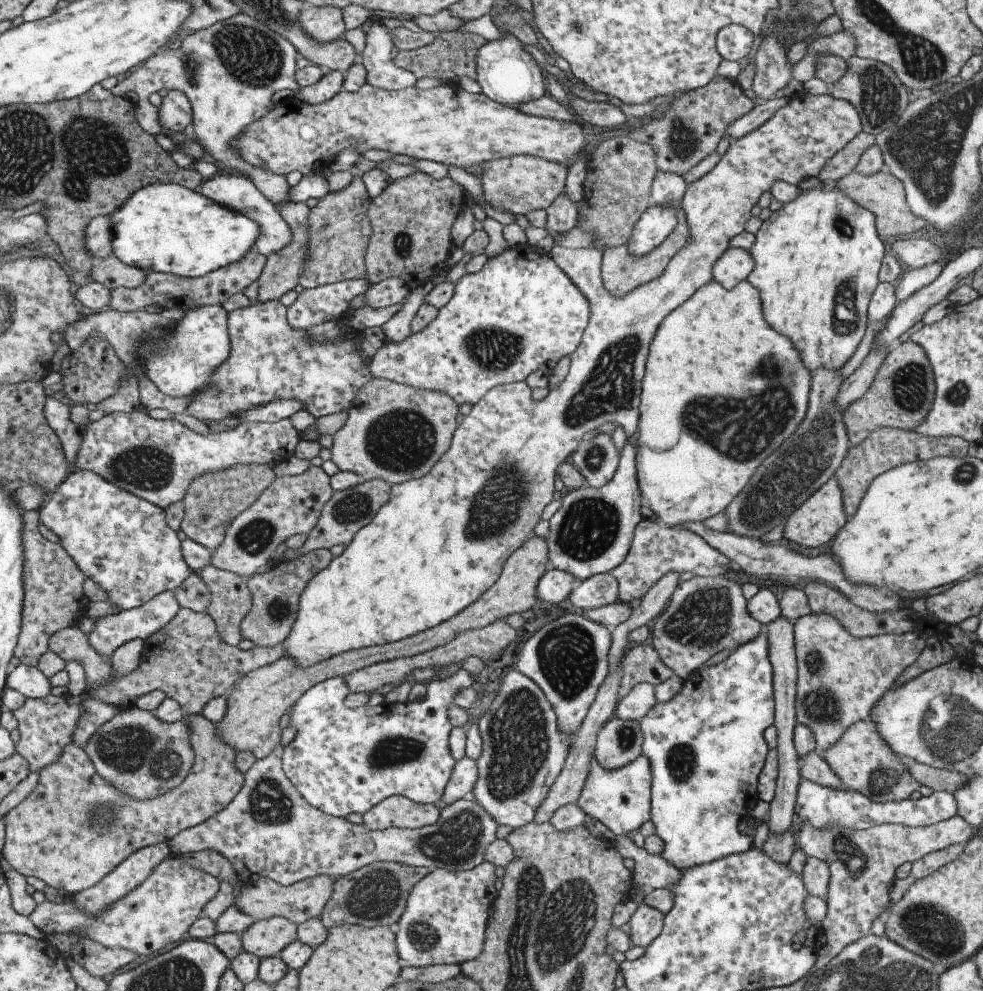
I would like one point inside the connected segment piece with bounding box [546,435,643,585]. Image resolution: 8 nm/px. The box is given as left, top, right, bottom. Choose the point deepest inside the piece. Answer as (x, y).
(589, 534)

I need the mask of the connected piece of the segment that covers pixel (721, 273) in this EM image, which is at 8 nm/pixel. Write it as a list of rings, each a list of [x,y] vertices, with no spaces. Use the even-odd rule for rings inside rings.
[[[728,246],[712,264],[712,280],[729,290],[742,280],[746,280],[753,269],[754,260],[748,250]]]

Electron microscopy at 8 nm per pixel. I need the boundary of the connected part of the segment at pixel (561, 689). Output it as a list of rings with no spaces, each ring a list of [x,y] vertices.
[[[567,611],[542,627],[535,628],[523,639],[519,646],[517,662],[514,669],[530,678],[541,689],[547,701],[550,702],[557,718],[558,727],[564,733],[574,732],[579,728],[587,709],[595,700],[596,692],[608,673],[608,648],[610,647],[610,631],[596,622],[583,616]]]

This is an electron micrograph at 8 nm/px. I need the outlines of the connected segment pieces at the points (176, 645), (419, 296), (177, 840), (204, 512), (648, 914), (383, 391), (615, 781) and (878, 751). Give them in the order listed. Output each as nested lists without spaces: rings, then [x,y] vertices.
[[[180,608],[162,629],[143,641],[137,668],[127,673],[127,676],[115,679],[110,667],[110,656],[100,657],[87,644],[86,636],[78,628],[69,626],[48,638],[48,650],[64,661],[79,660],[90,698],[114,704],[118,710],[133,706],[138,696],[159,689],[170,699],[176,700],[183,715],[200,714],[208,700],[225,696],[242,676],[284,656],[284,650],[279,645],[267,648],[254,646],[246,651],[228,645],[220,638],[214,620],[207,612]]]
[[[427,281],[421,287],[411,288],[411,294],[405,300],[401,310],[380,326],[387,342],[400,343],[411,334],[411,319],[415,311],[423,304],[423,297],[431,290],[432,286],[431,282]]]
[[[277,745],[267,756],[254,761],[242,774],[242,785],[237,794],[223,810],[205,822],[178,832],[167,842],[171,854],[194,853],[205,849],[217,851],[231,863],[241,884],[251,885],[254,880],[263,877],[286,887],[317,875],[327,875],[336,880],[358,868],[379,861],[425,869],[466,871],[484,861],[485,849],[495,840],[498,824],[470,795],[457,799],[450,805],[440,805],[439,818],[433,824],[420,829],[391,827],[372,831],[363,823],[354,825],[343,817],[325,814],[305,801],[285,776],[281,759],[282,746]]]
[[[235,465],[230,469],[205,473],[194,478],[182,498],[184,515],[180,522],[181,532],[187,539],[211,552],[223,540],[225,529],[230,522],[249,508],[273,482],[272,469],[269,465]]]
[[[639,903],[628,920],[631,946],[645,948],[654,938],[657,938],[662,929],[663,917],[664,914],[652,906]]]
[[[371,379],[366,385],[363,385],[355,395],[351,408],[347,411],[347,418],[343,426],[332,435],[332,445],[330,450],[333,464],[337,466],[339,471],[351,471],[357,475],[359,482],[370,481],[371,479],[383,479],[390,485],[398,485],[399,483],[410,481],[425,476],[429,469],[443,456],[448,449],[452,434],[454,433],[457,420],[458,406],[446,394],[437,393],[436,391],[426,391],[425,389],[416,389],[401,383],[396,383],[387,379]]]
[[[643,754],[612,771],[603,770],[593,758],[575,804],[589,818],[599,820],[614,836],[632,835],[650,817],[651,777],[649,761]]]
[[[869,720],[859,721],[845,729],[839,738],[831,743],[820,756],[833,774],[840,780],[843,788],[857,791],[871,801],[878,803],[903,802],[915,794],[915,782],[904,770],[904,760],[894,754],[886,742],[876,733],[874,723]]]

